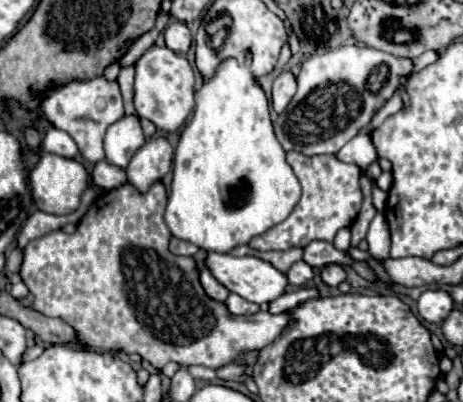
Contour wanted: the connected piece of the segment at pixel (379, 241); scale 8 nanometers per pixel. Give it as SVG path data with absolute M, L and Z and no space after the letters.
M377 212L375 218L371 220L369 232L367 232L367 242L369 242L369 254L375 256L375 262L381 264L389 258L389 226L383 216L383 212Z

